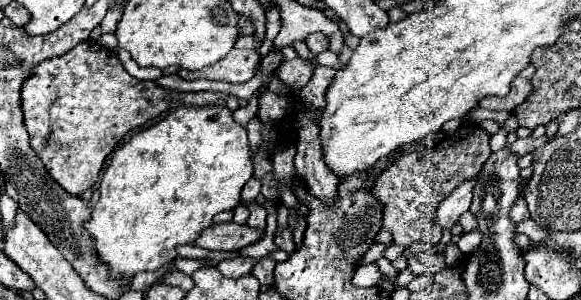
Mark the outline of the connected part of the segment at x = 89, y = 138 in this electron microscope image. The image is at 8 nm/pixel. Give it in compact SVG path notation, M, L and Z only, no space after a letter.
M87 40L63 56L41 62L21 90L31 146L43 160L47 172L73 196L95 186L105 158L127 132L177 108L179 104L205 106L227 98L217 92L185 94L159 88L155 82L137 80L121 66L113 52L101 54L93 44L97 42Z

